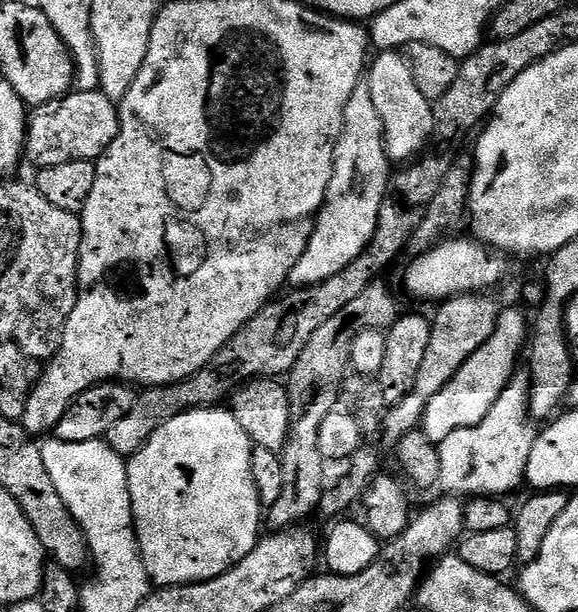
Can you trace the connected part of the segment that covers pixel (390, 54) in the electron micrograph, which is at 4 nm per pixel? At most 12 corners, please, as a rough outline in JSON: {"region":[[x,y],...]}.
{"region":[[386,52],[368,67],[387,156],[405,165],[434,124],[409,58]]}

